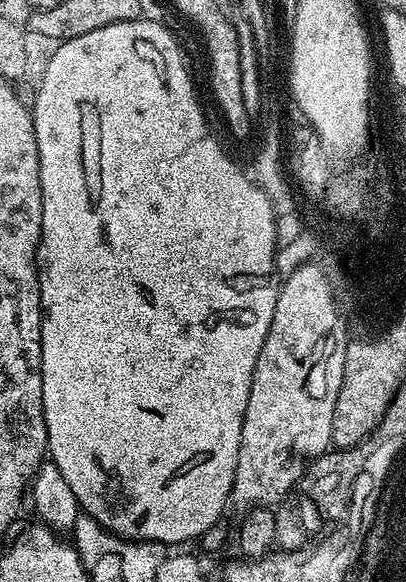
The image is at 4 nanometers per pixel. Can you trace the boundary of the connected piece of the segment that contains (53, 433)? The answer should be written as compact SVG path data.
M139 17L121 23L108 24L104 28L83 33L80 37L61 42L48 59L44 67L44 76L40 79L40 88L36 91L36 104L30 107L34 121L34 133L38 141L38 157L40 158L40 176L42 177L42 233L40 248L36 250L36 261L40 273L40 332L42 333L42 405L48 430L48 455L59 472L70 485L70 490L77 498L77 505L83 514L93 518L102 528L111 531L122 540L144 540L160 542L167 545L184 543L187 539L199 540L215 523L221 522L224 506L229 506L232 494L232 482L238 465L238 449L242 441L242 421L246 413L246 401L250 401L250 385L254 377L254 365L258 365L258 353L262 353L262 341L266 341L266 333L270 333L270 321L274 321L274 305L280 292L281 276L274 273L276 253L272 247L272 211L268 211L268 199L256 191L256 187L248 187L240 175L236 175L239 162L227 155L220 148L218 140L212 136L208 123L204 120L204 111L200 108L200 99L192 88L192 79L188 76L188 67L184 64L184 55L176 44L176 39L160 23L152 19Z

